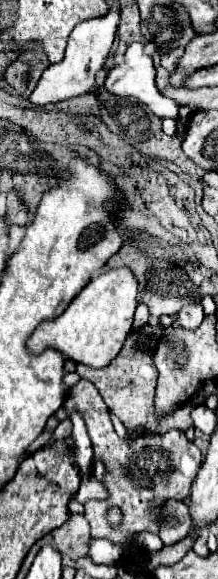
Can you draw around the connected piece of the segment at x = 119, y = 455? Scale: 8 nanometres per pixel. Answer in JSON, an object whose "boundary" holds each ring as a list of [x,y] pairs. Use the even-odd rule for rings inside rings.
{"boundary":[[[81,379],[77,384],[70,388],[70,396],[66,398],[64,402],[66,410],[70,412],[70,408],[76,408],[80,414],[82,414],[87,432],[92,440],[92,446],[94,446],[94,468],[92,468],[92,474],[108,488],[110,492],[110,498],[108,500],[90,500],[84,504],[86,508],[86,520],[90,522],[90,528],[92,528],[92,538],[108,538],[112,540],[114,544],[122,544],[124,546],[124,558],[132,558],[138,554],[138,548],[132,544],[132,540],[144,532],[144,530],[150,530],[154,534],[158,534],[158,514],[162,510],[162,504],[164,500],[168,498],[174,498],[174,500],[186,500],[190,496],[190,484],[192,480],[196,478],[198,470],[200,470],[200,450],[196,448],[194,442],[188,442],[184,432],[180,430],[170,430],[168,434],[164,436],[140,436],[140,438],[134,438],[130,440],[130,446],[126,446],[126,438],[122,440],[114,430],[114,426],[110,420],[109,409],[104,405],[104,401],[97,391],[97,388],[90,381]],[[110,508],[120,508],[122,512],[122,524],[112,528],[110,524],[104,522],[106,518],[106,512]]]}

